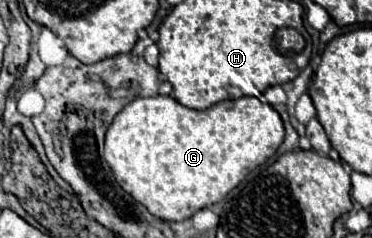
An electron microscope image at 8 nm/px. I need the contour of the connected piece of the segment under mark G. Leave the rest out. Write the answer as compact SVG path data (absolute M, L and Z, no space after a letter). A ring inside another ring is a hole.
M171 96L135 98L111 122L105 134L103 159L107 160L117 184L153 216L165 222L181 222L197 210L223 200L249 172L277 152L283 138L285 128L281 116L259 98L225 100L207 110L185 108Z

